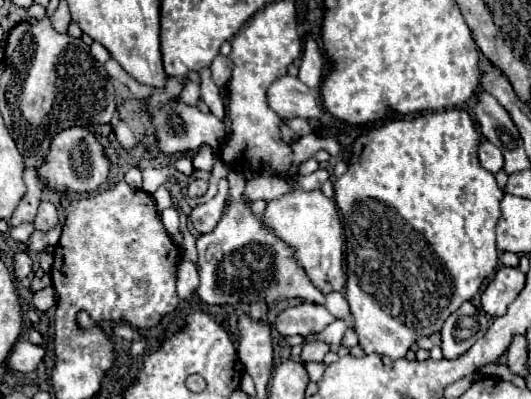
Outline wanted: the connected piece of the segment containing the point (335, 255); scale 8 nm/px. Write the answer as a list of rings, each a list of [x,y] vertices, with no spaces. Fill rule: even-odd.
[[[320,190],[312,192],[290,192],[278,200],[270,200],[264,212],[264,222],[290,246],[296,248],[296,258],[306,270],[308,278],[324,294],[334,290],[344,290],[346,276],[342,272],[342,242],[344,230],[338,218],[336,204],[326,198]]]

